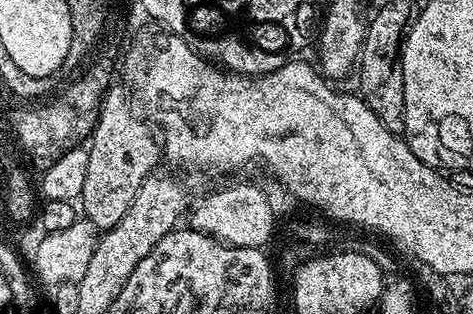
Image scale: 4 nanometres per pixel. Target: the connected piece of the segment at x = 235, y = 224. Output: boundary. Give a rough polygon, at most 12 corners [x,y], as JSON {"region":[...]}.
{"region":[[247,182],[207,194],[190,229],[245,248],[272,241],[275,210]]}

